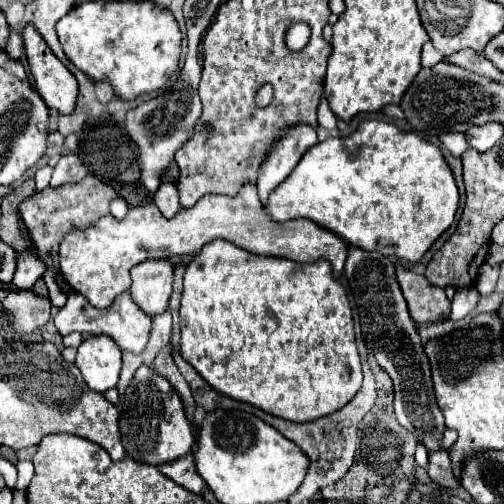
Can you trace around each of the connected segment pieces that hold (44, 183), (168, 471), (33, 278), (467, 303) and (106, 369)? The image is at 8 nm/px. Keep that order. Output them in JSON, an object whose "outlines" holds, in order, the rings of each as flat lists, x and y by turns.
{"outlines":[[[43,166,35,172,35,182,37,182,37,190,43,190,49,186,51,180,51,166]],[[187,454,175,462,169,462,169,464,161,464,161,472,193,494,201,494,205,488,205,480,195,472,193,454]],[[37,252,21,254,21,256,17,256,12,284,19,290,31,290,33,284,45,274,45,270,47,270,47,266,41,264,41,258,37,256]],[[475,286,457,290,453,296,453,304,451,304,451,320,465,318,477,308,477,304,479,304,479,292]],[[99,334,81,342,75,364,91,390,105,392,115,388,119,382,121,356,121,348,111,336]]]}

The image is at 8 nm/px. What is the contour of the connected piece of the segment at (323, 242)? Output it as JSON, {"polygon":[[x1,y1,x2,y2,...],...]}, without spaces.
{"polygon":[[247,182,241,186,239,194,229,198,229,196,215,196,207,194,203,196,195,206,191,208,181,208,171,220,163,218,163,214,155,208,155,204,147,206,133,206,129,208,127,216,117,220,111,214,103,216,97,224,93,224,87,230,73,230,67,238,63,238,59,246,59,264,61,264,61,274,65,282,79,294,83,294,95,308,107,308,113,298,121,292,127,292,131,286,130,270,145,260,167,260,173,256,187,256,187,254,197,254,205,244,211,240,223,238,247,252,253,254,265,254,265,256,281,256,289,258,295,262,315,262,317,258,325,258,333,266,333,276,339,278,347,260,347,248,349,244,339,238,337,234,329,232,327,228,321,228,313,220,307,218,297,218,291,222,273,222,263,210,261,210,261,200,255,192,255,184]]}

